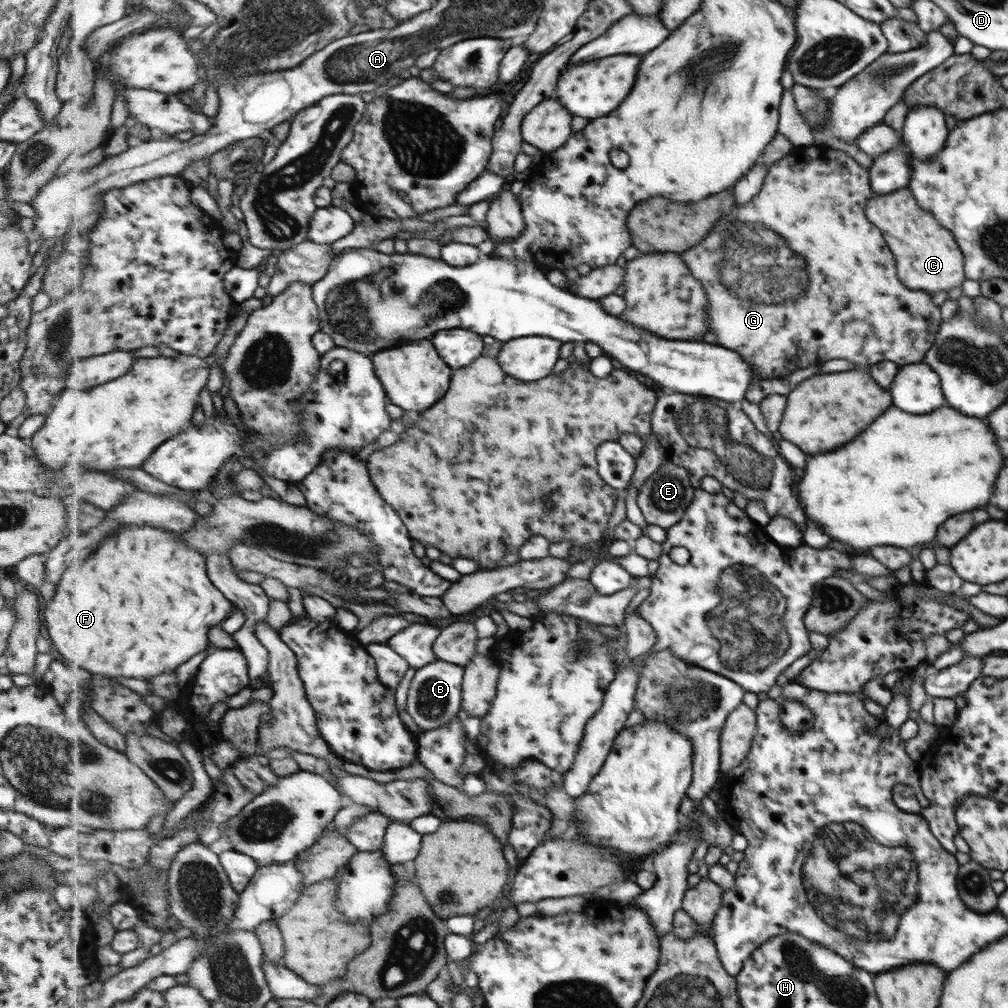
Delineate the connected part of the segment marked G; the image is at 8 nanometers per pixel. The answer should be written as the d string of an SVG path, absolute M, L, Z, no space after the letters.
M815 144L790 151L768 167L759 192L755 196L752 196L745 204L741 204L741 208L737 206L731 211L731 214L723 216L701 244L682 254L686 266L690 268L691 273L702 283L709 294L708 318L710 321L708 326L710 326L710 332L716 335L717 344L738 352L751 367L754 367L754 374L757 374L758 378L782 379L799 368L818 366L822 362L833 359L848 360L857 364L859 368L881 361L891 361L897 366L913 364L913 362L919 362L925 354L923 350L929 350L933 344L933 334L941 322L939 307L933 304L929 293L909 290L897 280L896 264L892 252L888 250L883 241L881 232L865 219L865 203L873 194L870 189L869 176L869 170L857 165L851 157L828 158L825 148Z

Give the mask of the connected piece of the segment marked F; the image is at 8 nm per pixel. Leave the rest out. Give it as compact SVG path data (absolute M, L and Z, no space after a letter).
M126 524L127 528L123 528L121 532L111 535L103 542L103 546L97 550L97 554L93 554L83 566L69 566L62 572L59 583L45 592L44 601L40 609L43 643L44 647L50 649L55 656L68 664L69 666L81 666L88 675L99 676L125 676L125 678L155 678L159 674L177 670L181 664L185 664L187 660L191 660L193 656L205 652L209 648L211 641L209 640L209 630L213 626L217 626L219 622L227 620L229 615L235 610L234 602L231 602L222 590L213 586L210 575L208 574L208 559L206 555L199 554L195 550L191 550L187 544L183 544L181 538L177 538L179 533L167 532L167 530L159 530L159 528L151 528L151 526L131 526Z

